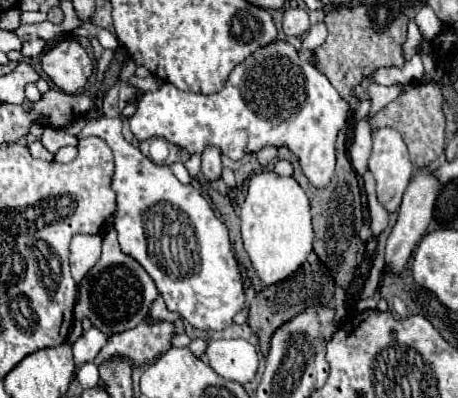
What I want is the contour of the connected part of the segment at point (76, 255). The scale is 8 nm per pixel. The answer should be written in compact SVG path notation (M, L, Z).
M76 234L70 242L70 266L72 266L72 276L76 282L80 282L88 268L96 264L100 258L100 242L102 238L98 234Z

